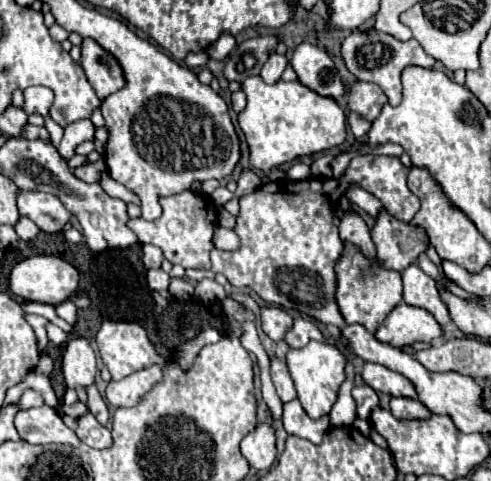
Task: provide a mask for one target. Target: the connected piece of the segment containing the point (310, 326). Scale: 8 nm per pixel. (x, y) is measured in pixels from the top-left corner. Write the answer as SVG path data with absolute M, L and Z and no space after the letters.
M302 316L294 318L294 324L286 334L286 342L290 344L290 348L304 348L310 340L318 340L318 342L324 340L318 326L310 318L302 318Z

